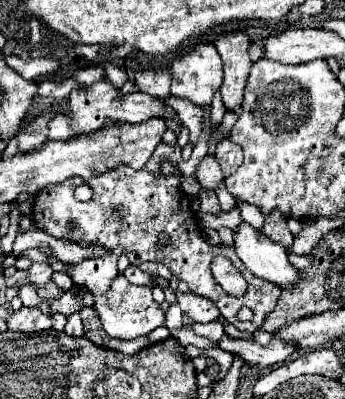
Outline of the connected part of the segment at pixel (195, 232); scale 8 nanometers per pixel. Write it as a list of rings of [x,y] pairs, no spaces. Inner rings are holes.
[[[159,144],[155,152],[151,154],[151,160],[143,166],[143,170],[131,170],[129,166],[119,166],[119,170],[111,170],[111,174],[99,174],[99,178],[89,178],[87,184],[93,188],[93,198],[89,202],[77,202],[73,196],[73,190],[83,184],[83,178],[67,178],[67,182],[61,184],[51,184],[45,186],[33,200],[33,222],[37,228],[43,232],[55,236],[55,238],[65,238],[77,244],[101,244],[111,250],[111,256],[95,262],[81,262],[71,266],[67,272],[73,278],[73,284],[85,286],[91,290],[95,296],[103,294],[111,282],[115,280],[115,258],[123,250],[135,252],[141,260],[153,260],[165,264],[173,276],[179,280],[187,282],[193,294],[209,298],[213,304],[219,306],[221,316],[231,322],[237,330],[241,332],[255,332],[263,320],[269,316],[269,312],[275,308],[279,300],[279,286],[273,286],[267,280],[257,278],[251,274],[235,250],[231,246],[211,246],[207,242],[205,230],[201,228],[195,210],[191,208],[189,196],[181,188],[181,172],[175,172],[171,176],[161,176],[159,174],[159,164],[163,158],[169,158],[171,162],[175,160],[175,148],[169,144]],[[167,234],[169,242],[161,244],[159,236]],[[217,256],[225,256],[233,262],[233,266],[243,274],[247,280],[247,290],[241,296],[231,296],[227,294],[213,278],[211,274],[211,262]],[[221,300],[227,300],[221,304]],[[249,306],[253,310],[253,320],[251,322],[239,322],[237,312],[239,308]]]

